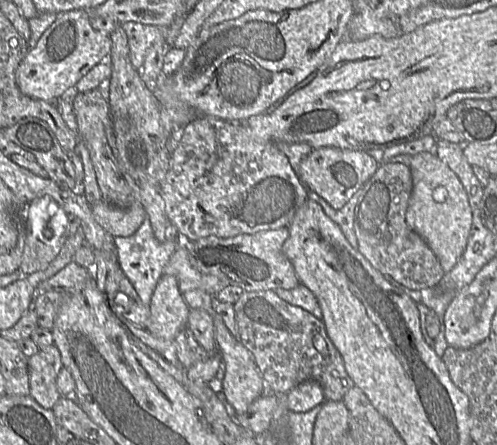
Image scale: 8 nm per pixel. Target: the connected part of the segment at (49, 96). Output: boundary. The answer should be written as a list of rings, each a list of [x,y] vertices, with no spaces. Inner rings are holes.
[[[75,9],[59,13],[21,61],[17,70],[17,86],[30,98],[57,101],[68,96],[70,88],[109,57],[111,46],[110,35],[92,27],[87,10]]]

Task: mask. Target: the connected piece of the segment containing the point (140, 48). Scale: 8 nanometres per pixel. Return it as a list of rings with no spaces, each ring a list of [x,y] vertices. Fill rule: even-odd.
[[[131,21],[121,26],[128,37],[131,63],[135,69],[141,70],[148,51],[157,38],[160,38],[162,28]]]

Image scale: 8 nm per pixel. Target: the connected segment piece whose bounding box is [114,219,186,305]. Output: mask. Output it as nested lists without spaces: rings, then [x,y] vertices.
[[[147,219],[134,235],[128,237],[115,237],[114,247],[118,264],[143,304],[149,304],[160,278],[165,273],[171,256],[181,243],[186,243],[186,241],[177,231],[175,238],[160,242],[155,237],[153,228]]]

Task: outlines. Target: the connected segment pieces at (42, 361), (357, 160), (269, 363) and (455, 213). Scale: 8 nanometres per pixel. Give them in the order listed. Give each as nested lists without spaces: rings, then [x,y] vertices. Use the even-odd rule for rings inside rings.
[[[55,345],[39,350],[28,360],[29,396],[45,409],[53,408],[60,399],[57,377],[62,369],[60,351]]]
[[[333,147],[312,149],[301,162],[298,175],[309,193],[327,203],[332,209],[341,209],[364,183],[375,173],[380,163],[368,152],[342,150]]]
[[[274,290],[244,292],[233,304],[237,336],[253,355],[266,383],[266,392],[288,393],[301,382],[314,380],[322,386],[326,399],[341,401],[348,390],[355,386],[346,372],[339,351],[327,334],[321,318],[289,304],[281,299]]]
[[[421,152],[409,165],[413,181],[405,220],[433,251],[444,272],[457,263],[467,246],[472,212],[467,193],[456,174],[435,153]]]

